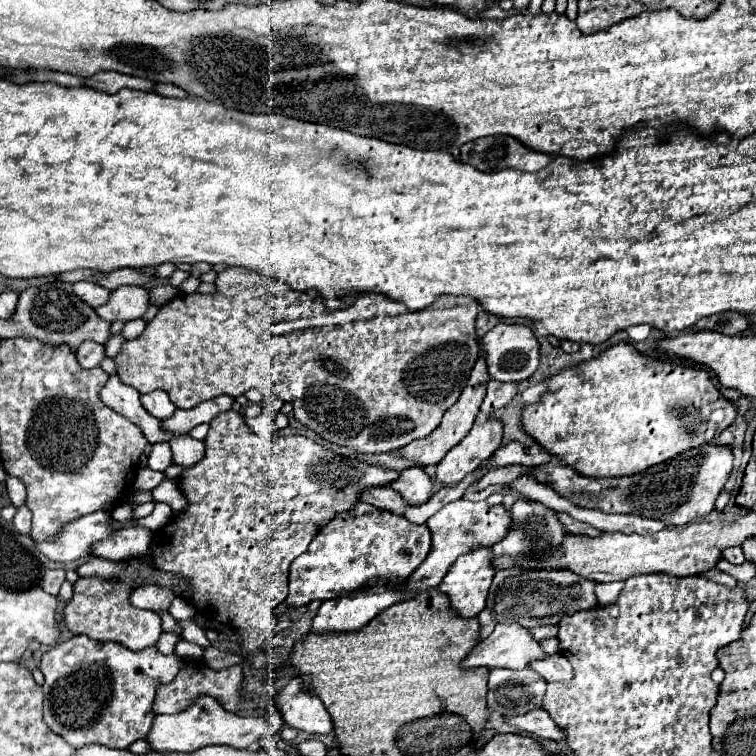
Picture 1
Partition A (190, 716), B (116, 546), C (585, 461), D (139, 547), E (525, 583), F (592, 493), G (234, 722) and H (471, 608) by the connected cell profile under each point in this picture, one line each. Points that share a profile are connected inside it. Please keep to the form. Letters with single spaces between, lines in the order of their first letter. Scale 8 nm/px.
A G
B D
C
E
F
H

